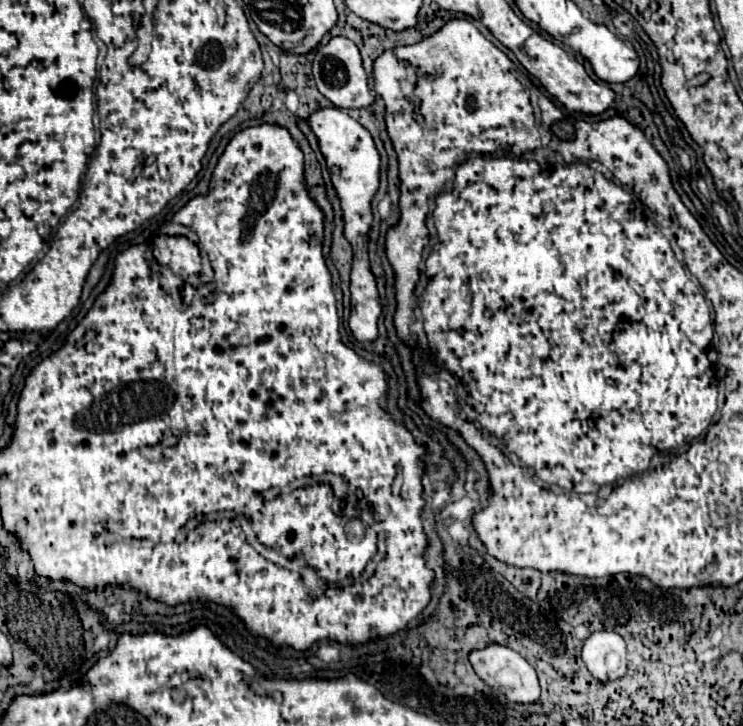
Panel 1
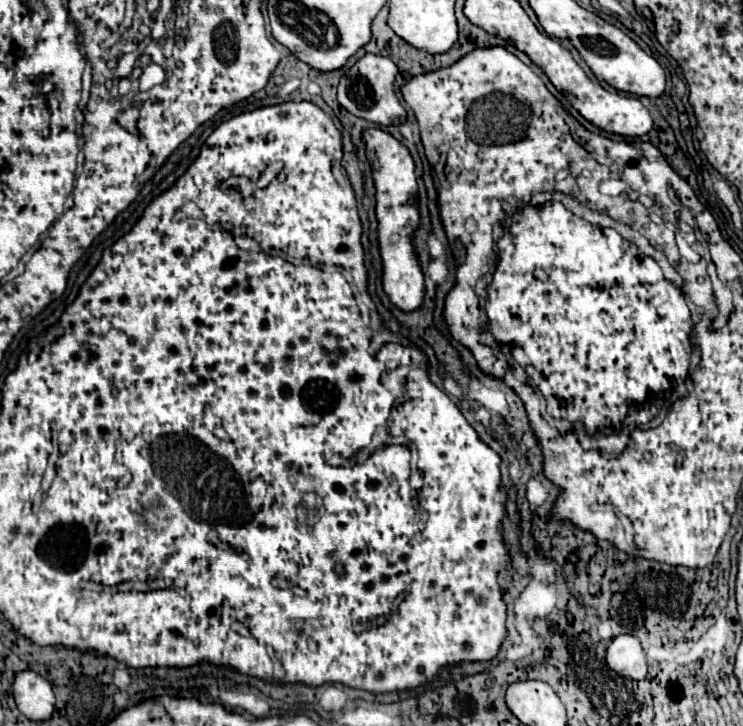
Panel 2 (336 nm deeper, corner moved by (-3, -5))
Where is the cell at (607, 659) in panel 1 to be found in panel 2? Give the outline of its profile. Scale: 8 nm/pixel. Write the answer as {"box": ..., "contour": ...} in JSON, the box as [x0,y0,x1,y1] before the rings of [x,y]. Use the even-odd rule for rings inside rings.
{"box":[606,635,646,679],"contour":[[[634,635],[614,637],[606,651],[606,663],[620,677],[626,677],[626,679],[646,677],[646,659],[644,659],[640,641]]]}

